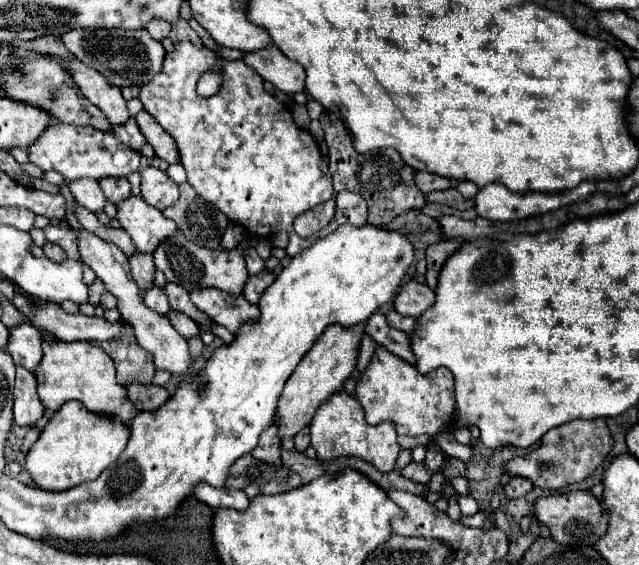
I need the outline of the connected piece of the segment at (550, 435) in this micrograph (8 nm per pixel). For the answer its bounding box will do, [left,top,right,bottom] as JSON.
[504,419,612,489]

